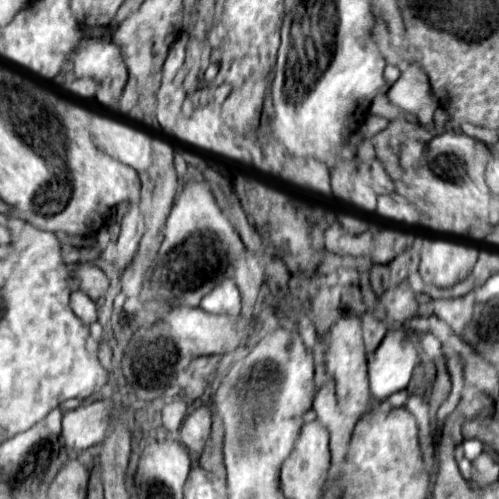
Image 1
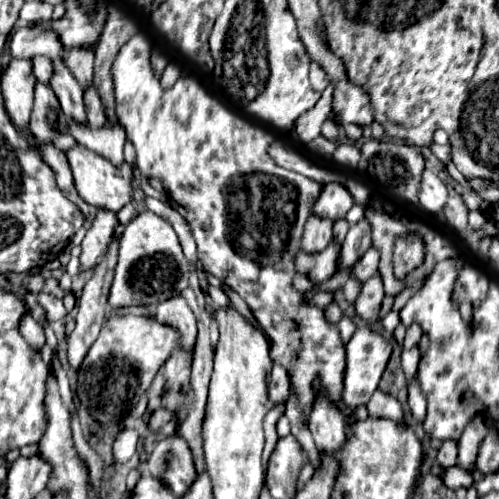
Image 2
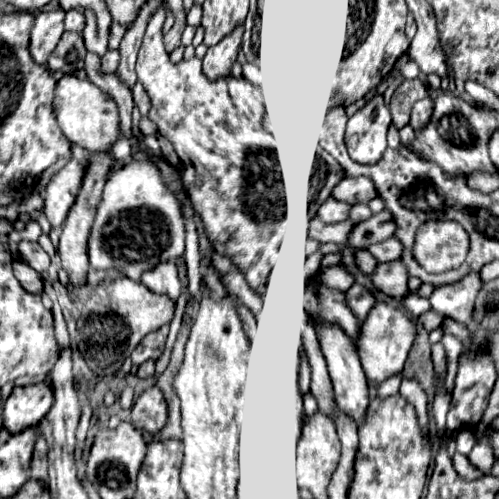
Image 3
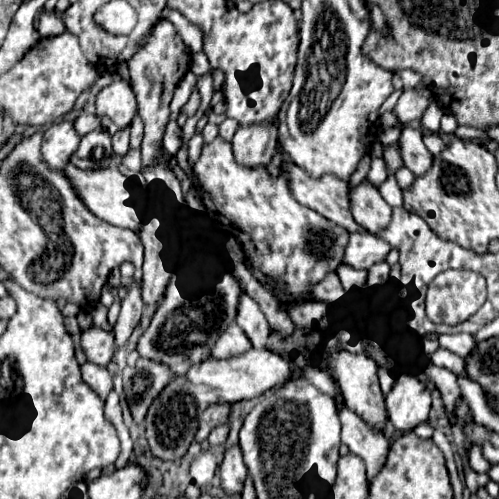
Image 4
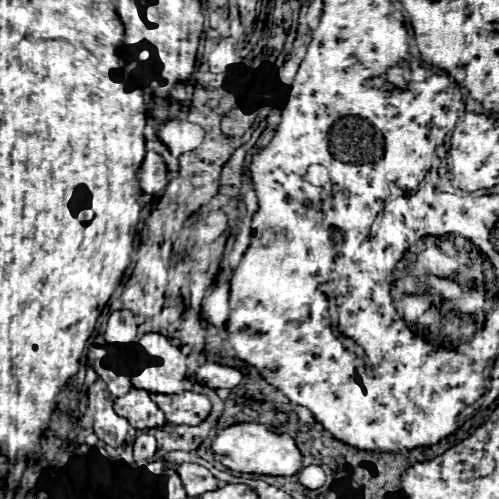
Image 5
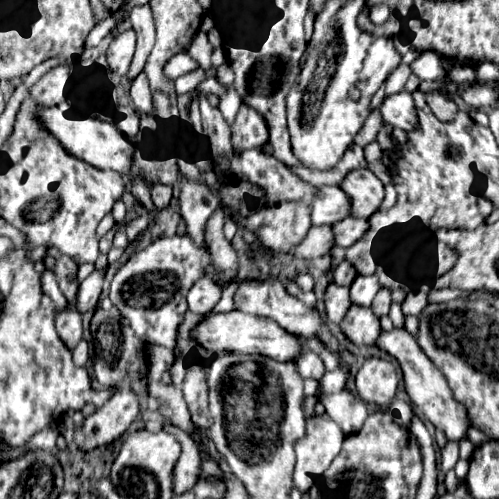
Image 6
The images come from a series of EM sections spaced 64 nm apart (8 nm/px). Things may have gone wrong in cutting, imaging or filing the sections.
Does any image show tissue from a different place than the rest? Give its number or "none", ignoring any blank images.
5

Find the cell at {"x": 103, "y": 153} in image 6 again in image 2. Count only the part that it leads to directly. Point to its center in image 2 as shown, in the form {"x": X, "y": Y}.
{"x": 98, "y": 184}

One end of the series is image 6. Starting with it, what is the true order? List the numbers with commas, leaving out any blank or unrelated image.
6, 4, 1, 3, 2

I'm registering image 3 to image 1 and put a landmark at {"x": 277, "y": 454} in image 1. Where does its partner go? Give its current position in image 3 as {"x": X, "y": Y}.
{"x": 235, "y": 430}

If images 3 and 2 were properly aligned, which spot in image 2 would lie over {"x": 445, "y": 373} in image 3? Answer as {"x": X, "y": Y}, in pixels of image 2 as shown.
{"x": 418, "y": 382}

